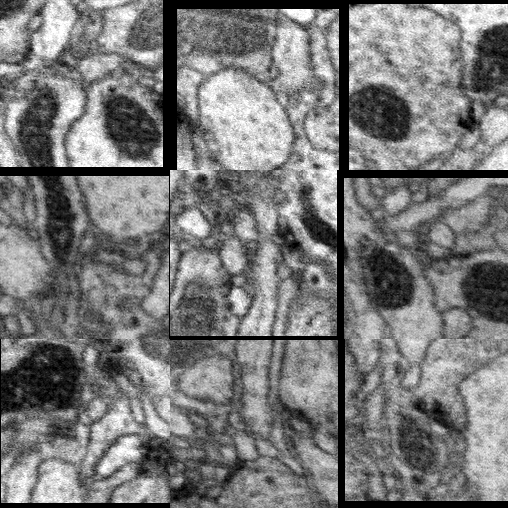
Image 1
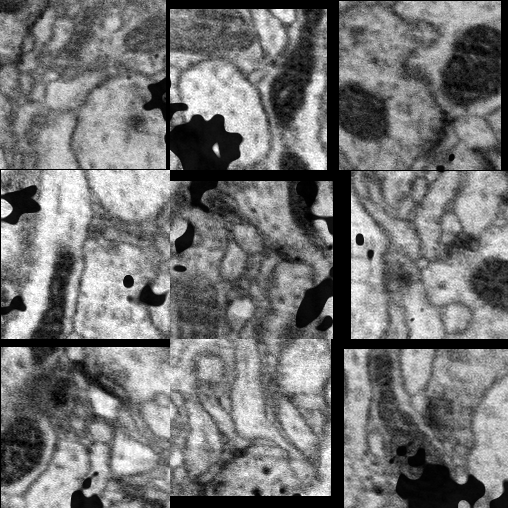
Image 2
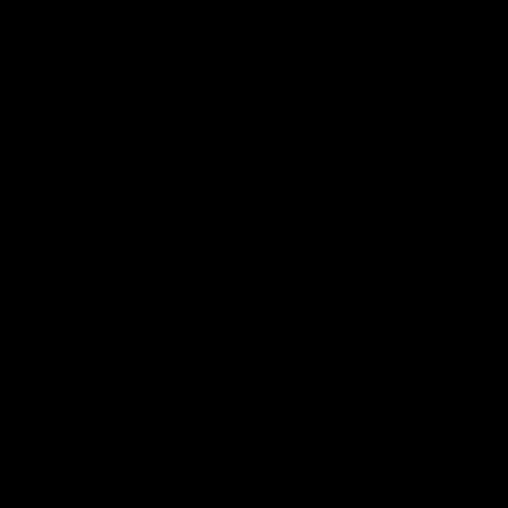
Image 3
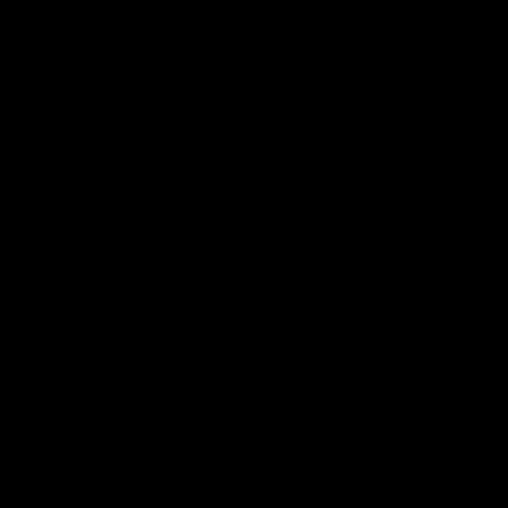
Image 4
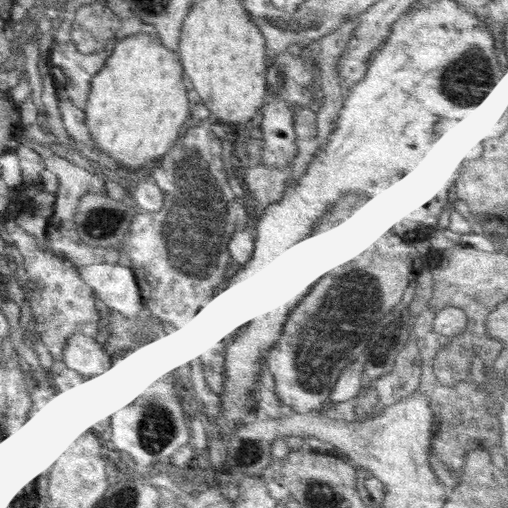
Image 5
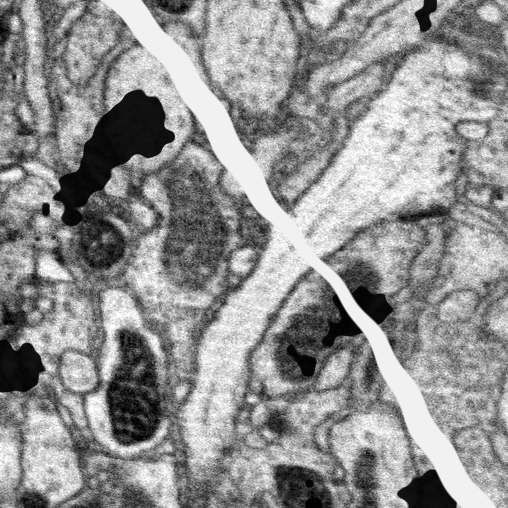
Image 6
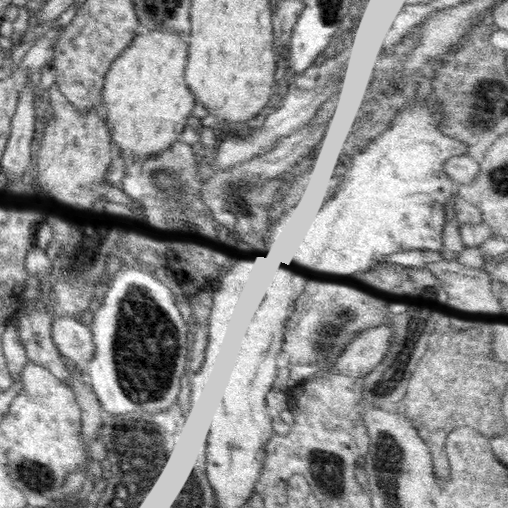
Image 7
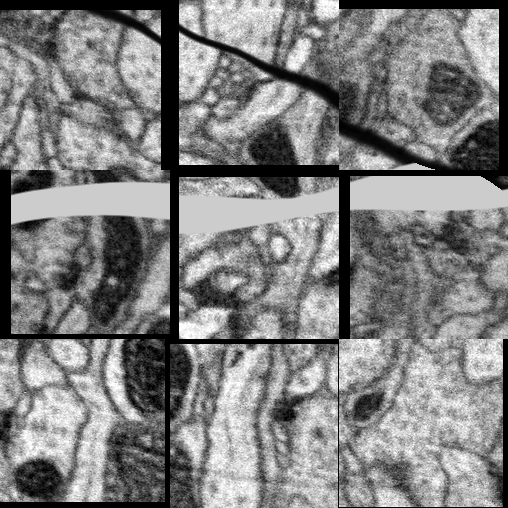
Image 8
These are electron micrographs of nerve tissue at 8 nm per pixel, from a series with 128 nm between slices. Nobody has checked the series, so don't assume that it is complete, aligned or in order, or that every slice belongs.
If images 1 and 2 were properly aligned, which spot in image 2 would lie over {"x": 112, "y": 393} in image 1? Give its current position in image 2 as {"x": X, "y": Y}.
{"x": 112, "y": 407}

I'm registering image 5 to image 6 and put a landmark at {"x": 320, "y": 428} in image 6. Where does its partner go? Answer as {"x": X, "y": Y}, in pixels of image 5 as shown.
{"x": 342, "y": 435}

